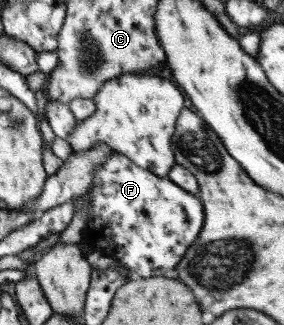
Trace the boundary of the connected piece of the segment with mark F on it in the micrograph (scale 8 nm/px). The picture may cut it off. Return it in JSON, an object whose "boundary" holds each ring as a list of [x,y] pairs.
{"boundary":[[[109,153],[99,167],[93,167],[91,183],[83,195],[73,197],[73,212],[85,210],[85,223],[81,230],[81,242],[91,251],[107,254],[140,278],[161,276],[163,272],[177,266],[183,253],[193,244],[203,226],[203,206],[197,196],[193,196],[173,184],[166,176],[158,177],[130,162],[121,153]]]}

